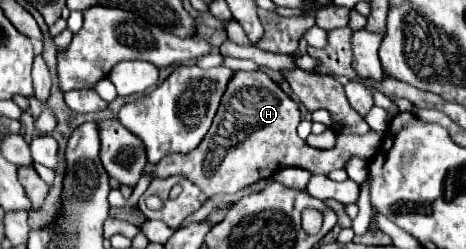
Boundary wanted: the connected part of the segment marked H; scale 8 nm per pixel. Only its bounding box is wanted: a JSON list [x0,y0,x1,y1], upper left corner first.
[146,71,384,197]

